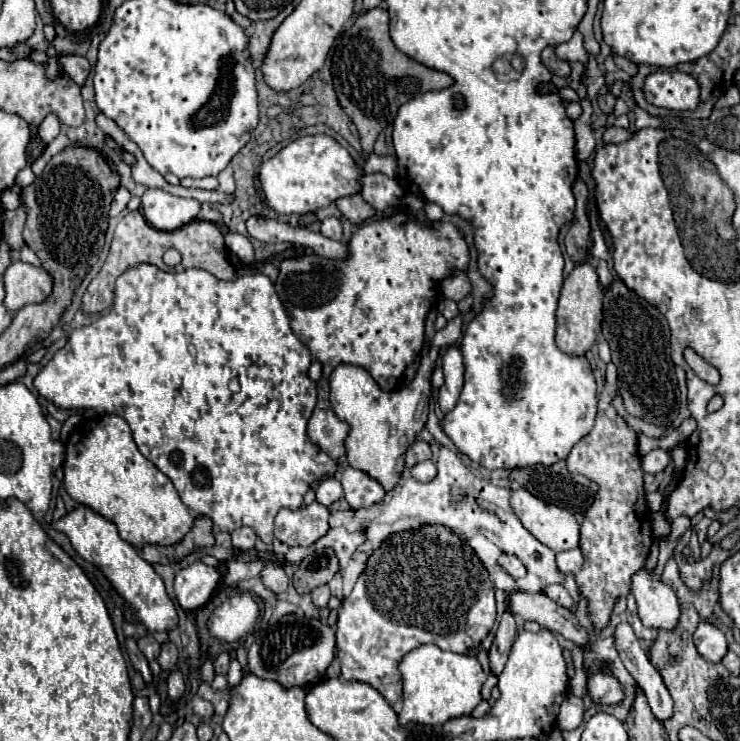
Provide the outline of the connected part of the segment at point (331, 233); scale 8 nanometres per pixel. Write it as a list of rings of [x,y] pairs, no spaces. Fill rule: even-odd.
[[[325,218],[321,222],[321,234],[331,238],[331,240],[341,240],[343,238],[343,228],[337,218]]]

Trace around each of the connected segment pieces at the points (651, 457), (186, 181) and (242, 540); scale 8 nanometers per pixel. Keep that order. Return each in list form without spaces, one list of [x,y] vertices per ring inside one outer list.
[[[653,450],[653,452],[649,452],[647,456],[641,458],[641,466],[649,474],[663,472],[669,466],[669,462],[673,462],[671,450]]]
[[[205,176],[205,178],[183,178],[181,186],[185,186],[185,188],[201,188],[201,190],[217,190],[219,182],[213,176]]]
[[[243,526],[243,528],[237,528],[237,530],[231,532],[231,542],[239,550],[251,550],[251,548],[255,548],[255,540],[257,540],[257,534],[255,534],[253,528]]]

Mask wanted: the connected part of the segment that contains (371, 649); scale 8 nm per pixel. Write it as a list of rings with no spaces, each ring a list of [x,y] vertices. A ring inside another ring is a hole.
[[[425,526],[419,528],[417,532],[403,532],[403,534],[393,534],[391,538],[387,538],[387,542],[383,542],[383,546],[379,550],[375,550],[369,560],[367,560],[367,568],[365,572],[359,576],[353,592],[343,600],[341,608],[339,608],[339,622],[337,622],[337,658],[341,660],[341,674],[345,680],[357,680],[357,682],[367,682],[371,684],[375,690],[379,690],[383,694],[383,698],[389,704],[395,704],[401,696],[403,696],[403,682],[401,682],[401,672],[399,672],[399,662],[405,654],[409,654],[409,650],[415,650],[417,646],[423,644],[435,644],[441,650],[449,650],[449,652],[457,652],[457,654],[467,654],[469,650],[477,648],[481,644],[481,640],[489,634],[491,626],[495,622],[495,596],[493,596],[493,584],[489,580],[489,574],[485,570],[485,566],[481,564],[481,560],[477,558],[477,554],[473,552],[473,548],[457,534],[453,534],[451,530],[443,528],[443,526]]]

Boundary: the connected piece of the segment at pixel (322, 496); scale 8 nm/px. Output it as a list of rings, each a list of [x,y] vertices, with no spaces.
[[[323,478],[319,482],[319,488],[315,490],[317,492],[317,502],[321,502],[323,506],[331,506],[335,500],[343,498],[343,488],[339,484],[339,480],[335,478]]]

